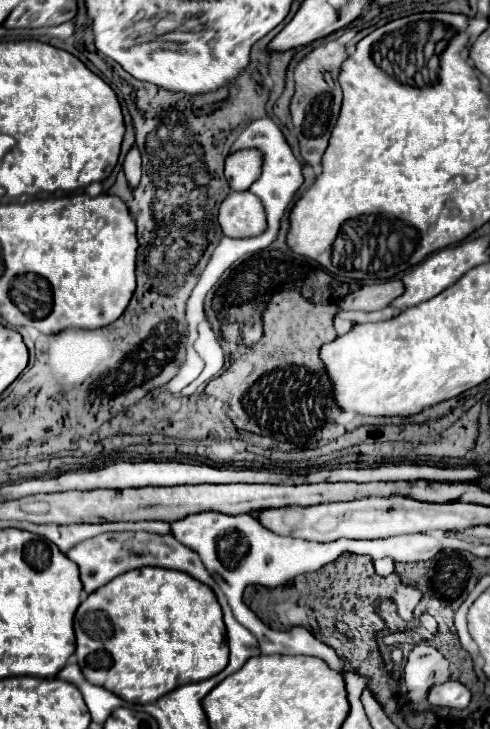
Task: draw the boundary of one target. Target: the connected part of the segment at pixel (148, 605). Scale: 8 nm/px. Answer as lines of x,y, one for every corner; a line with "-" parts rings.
138,568
138,570
130,570
126,574
116,576
114,580
110,580
108,584
100,586
96,592
92,592
76,610
74,616
74,632
76,632
76,658
78,658
78,666
82,668
82,674
86,676
86,680
90,684
102,686
118,696
122,696
122,700
130,702
130,704
150,704
158,698
162,698
164,694
172,692
178,686
190,684
190,682
200,682
206,678
212,678
214,674
222,672
228,664
228,642
226,642
226,626
222,620
222,610
220,604
214,596
214,592
206,586
200,584
198,580
194,580
192,576
178,572
178,570
166,570
166,568

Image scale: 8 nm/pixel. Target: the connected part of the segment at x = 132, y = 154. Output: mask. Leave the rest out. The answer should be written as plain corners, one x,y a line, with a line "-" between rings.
134,144
130,150
128,150
128,154
126,154
126,158
124,158
124,174
126,174
126,180
128,180
128,184
134,188
134,186
138,186
138,182
140,182
140,150
138,150
138,146

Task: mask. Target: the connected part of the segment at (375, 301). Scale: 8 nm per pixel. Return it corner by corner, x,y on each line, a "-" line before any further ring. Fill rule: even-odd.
384,280
378,284
362,286
338,302
342,310
382,310
404,292
400,280

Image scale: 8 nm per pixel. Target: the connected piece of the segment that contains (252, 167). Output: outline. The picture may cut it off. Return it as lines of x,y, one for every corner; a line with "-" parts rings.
240,150
226,158
226,180
232,192
248,190
260,176
262,156
258,150

